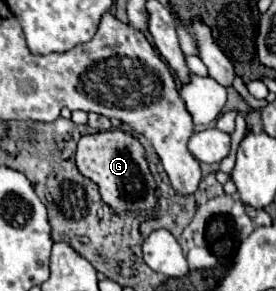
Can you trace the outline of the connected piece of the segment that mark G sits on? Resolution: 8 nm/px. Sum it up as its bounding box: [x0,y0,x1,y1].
[77,129,157,213]

